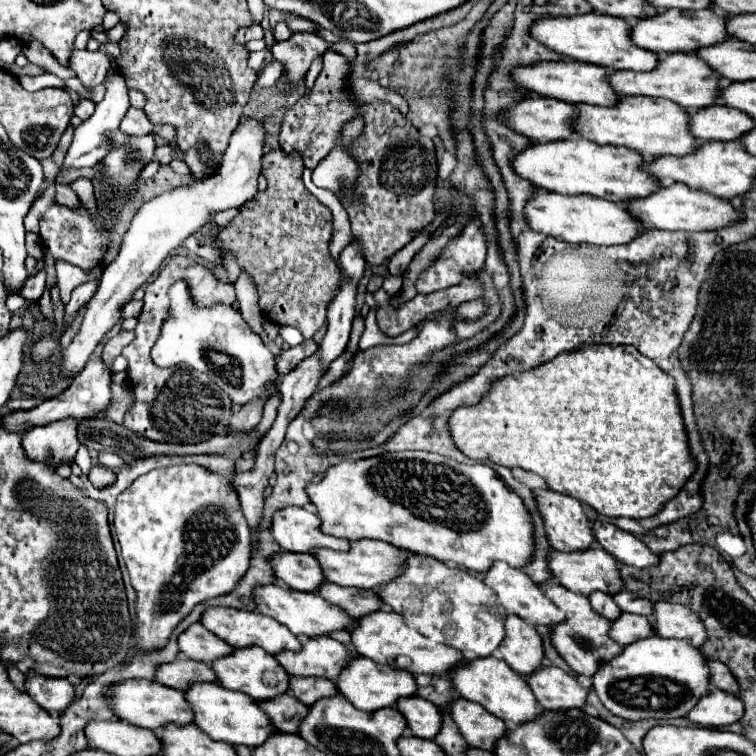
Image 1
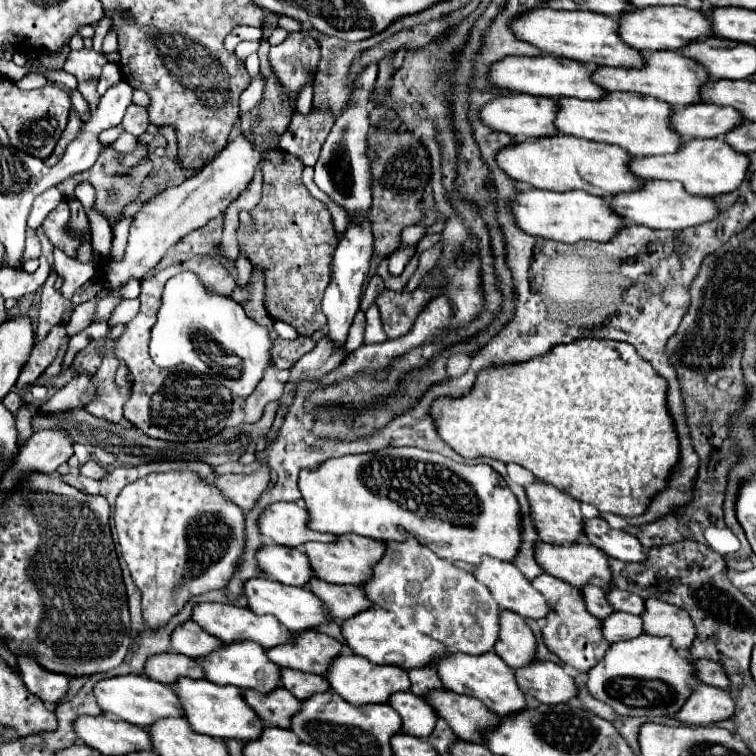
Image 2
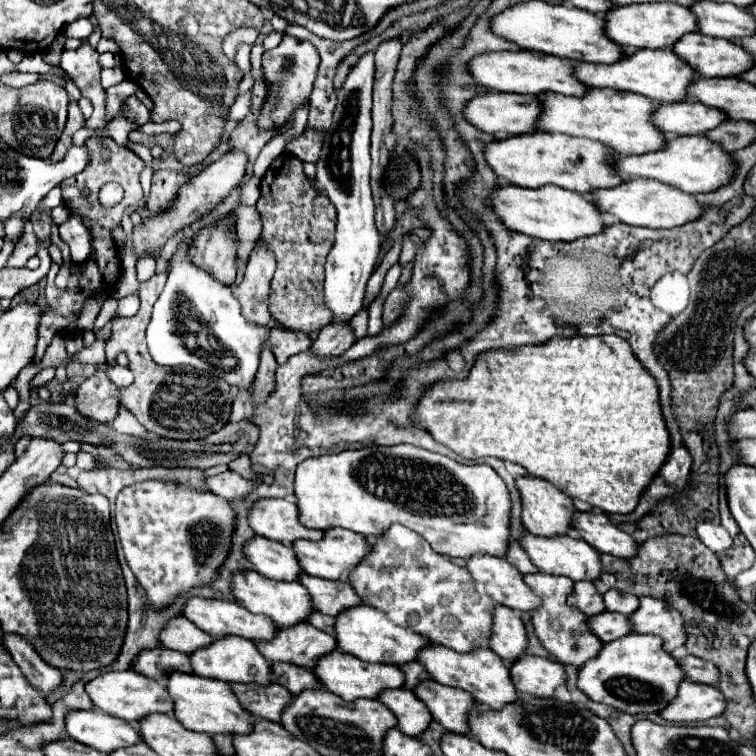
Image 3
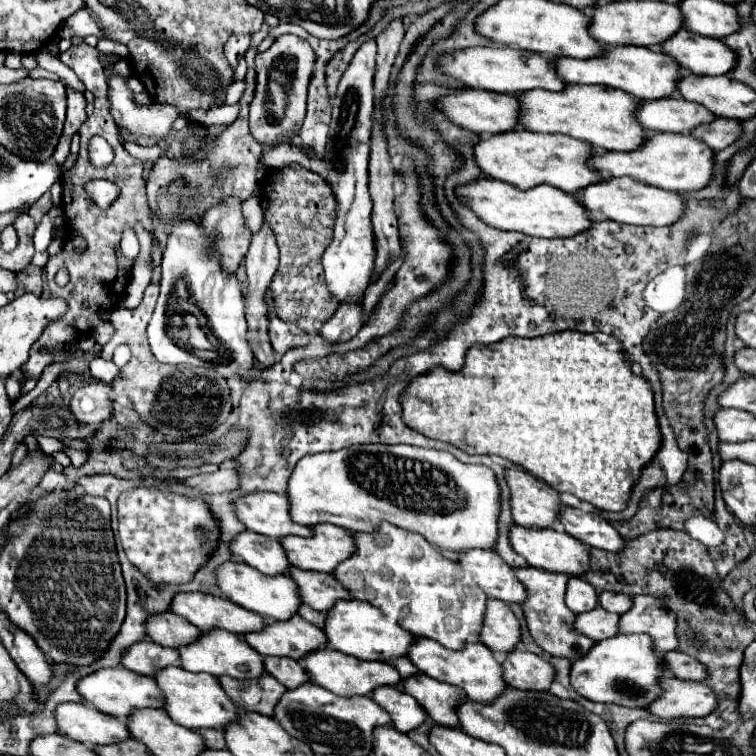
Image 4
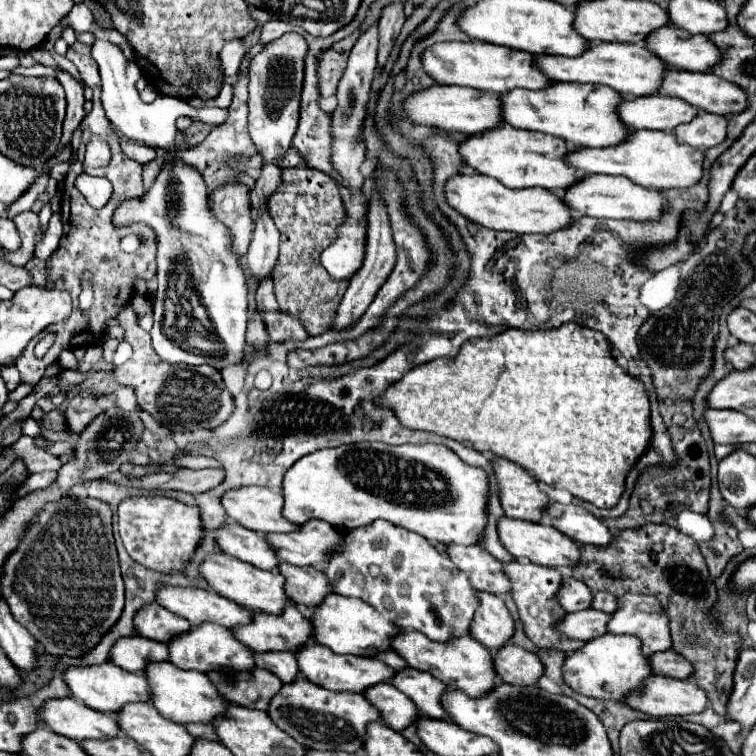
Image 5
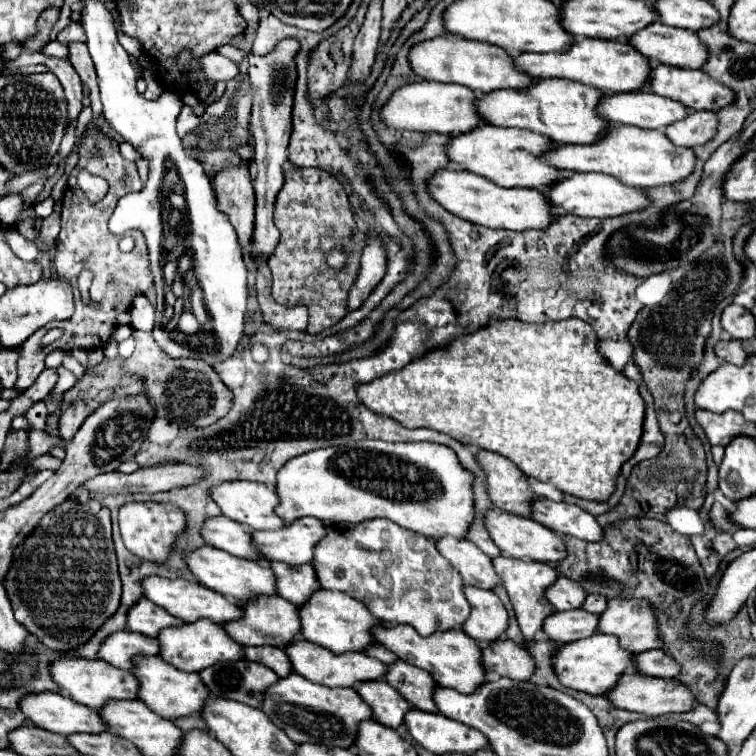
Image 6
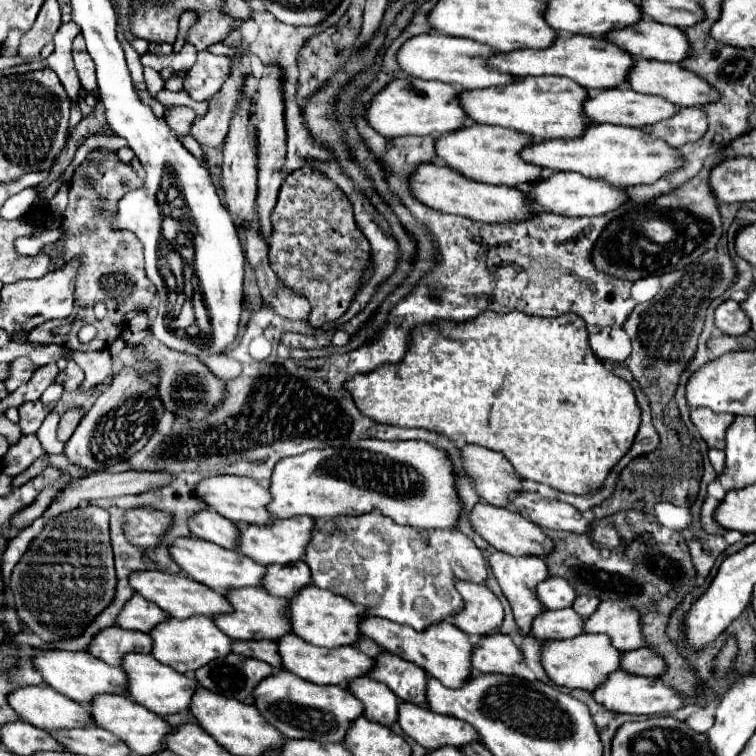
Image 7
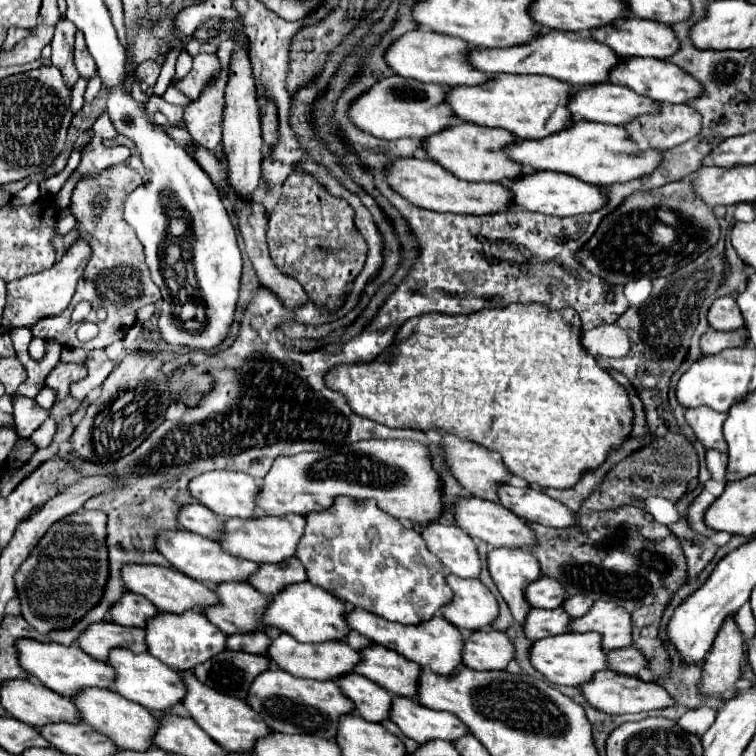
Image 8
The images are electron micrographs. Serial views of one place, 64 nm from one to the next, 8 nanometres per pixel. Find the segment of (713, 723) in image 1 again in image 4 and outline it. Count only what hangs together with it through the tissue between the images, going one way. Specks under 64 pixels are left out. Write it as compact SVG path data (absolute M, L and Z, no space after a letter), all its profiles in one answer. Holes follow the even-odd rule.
M678 678L660 680L662 694L646 710L662 720L708 716L716 708L716 696L704 682L686 682Z

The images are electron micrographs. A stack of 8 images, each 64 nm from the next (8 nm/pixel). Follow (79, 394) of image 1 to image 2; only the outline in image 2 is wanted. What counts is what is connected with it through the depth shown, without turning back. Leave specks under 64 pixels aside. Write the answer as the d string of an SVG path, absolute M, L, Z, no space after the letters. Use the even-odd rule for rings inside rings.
M82 372L70 384L60 388L54 396L50 396L48 402L40 406L40 412L54 414L54 412L66 412L74 408L84 408L92 396L94 396L94 388L90 384L90 374Z

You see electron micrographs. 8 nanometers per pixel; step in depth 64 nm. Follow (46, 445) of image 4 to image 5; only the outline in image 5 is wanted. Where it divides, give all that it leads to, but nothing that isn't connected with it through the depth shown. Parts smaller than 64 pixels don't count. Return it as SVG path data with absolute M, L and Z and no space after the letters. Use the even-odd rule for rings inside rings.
M31 417L24 418L20 420L20 426L22 433L31 437L42 436L40 428Z

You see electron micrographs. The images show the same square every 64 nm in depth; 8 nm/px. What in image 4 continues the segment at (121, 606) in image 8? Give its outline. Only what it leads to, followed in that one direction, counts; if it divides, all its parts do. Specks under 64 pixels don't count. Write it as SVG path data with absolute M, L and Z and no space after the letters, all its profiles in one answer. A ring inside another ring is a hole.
M160 612L148 616L144 628L148 640L170 648L178 648L180 644L186 644L200 636L200 630L194 624L190 624L188 620L184 620L174 612Z

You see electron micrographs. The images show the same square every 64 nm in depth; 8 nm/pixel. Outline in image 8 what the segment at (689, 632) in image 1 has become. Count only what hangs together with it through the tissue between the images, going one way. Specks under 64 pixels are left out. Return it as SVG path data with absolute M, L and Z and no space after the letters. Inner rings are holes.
M598 600L594 606L588 610L588 614L580 618L572 618L568 624L570 632L598 632L602 636L602 646L606 650L614 648L624 648L630 646L632 642L632 624L630 616L624 608Z

